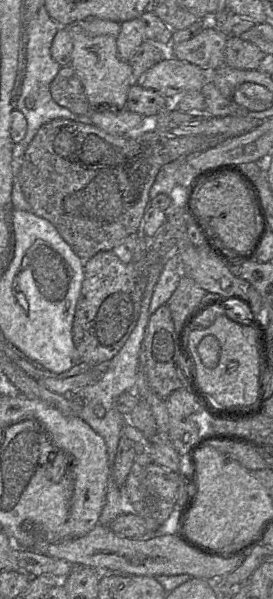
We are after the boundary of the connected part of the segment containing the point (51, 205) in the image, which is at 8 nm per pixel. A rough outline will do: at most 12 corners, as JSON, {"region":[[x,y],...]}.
{"region":[[54,119],[18,181],[84,261],[141,233],[163,165],[229,138]]}

